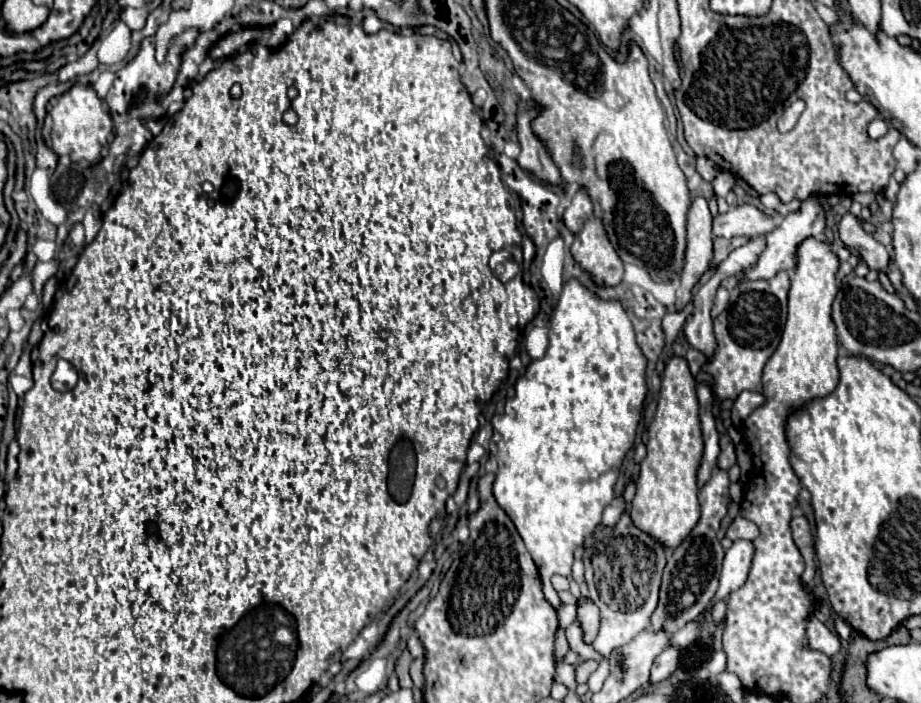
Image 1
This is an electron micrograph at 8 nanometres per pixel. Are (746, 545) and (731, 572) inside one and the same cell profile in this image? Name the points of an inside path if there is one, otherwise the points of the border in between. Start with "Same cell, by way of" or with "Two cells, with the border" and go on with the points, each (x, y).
Same cell, by way of (737, 552)

